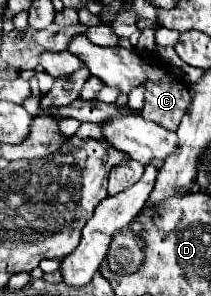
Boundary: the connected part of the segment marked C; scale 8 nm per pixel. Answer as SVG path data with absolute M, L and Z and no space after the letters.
M83 34L73 36L67 44L67 50L71 50L75 56L79 56L87 64L87 68L93 76L101 78L107 86L117 86L125 94L129 94L131 88L145 84L145 118L151 122L157 122L163 128L177 130L181 118L187 114L187 108L191 104L191 94L189 94L187 84L175 80L163 64L159 68L159 64L153 62L153 58L143 52L97 46Z

